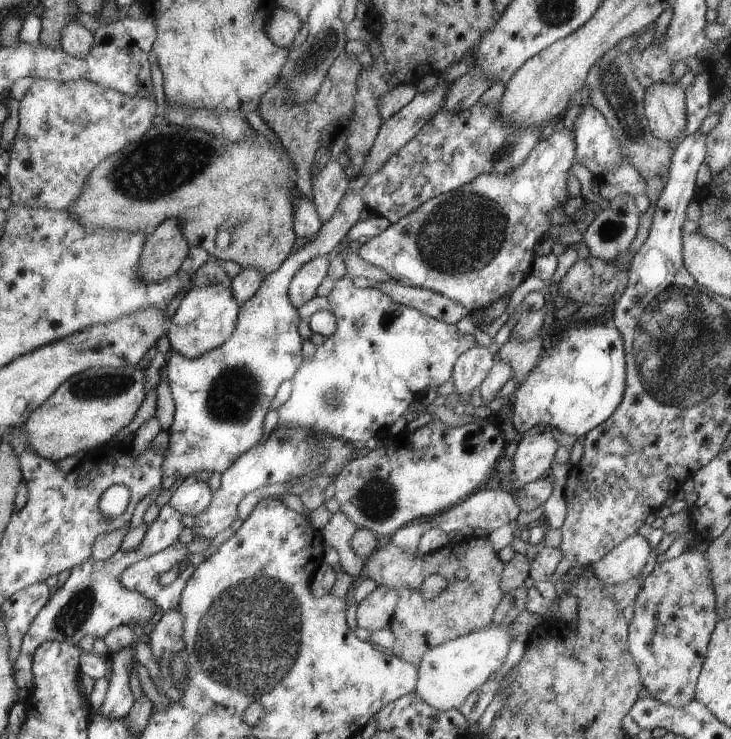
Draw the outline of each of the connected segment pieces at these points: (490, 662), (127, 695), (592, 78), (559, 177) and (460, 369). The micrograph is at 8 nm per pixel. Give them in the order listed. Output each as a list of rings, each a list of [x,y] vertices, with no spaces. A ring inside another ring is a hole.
[[[493,623],[428,650],[417,667],[417,696],[433,708],[442,711],[459,710],[466,698],[485,684],[490,675],[497,673],[507,661],[513,641],[509,627]]]
[[[127,647],[110,654],[108,662],[110,688],[98,712],[112,719],[126,718],[130,708],[133,708],[132,704],[135,704],[134,694],[130,690],[130,668],[134,662],[134,654]]]
[[[618,45],[606,52],[589,71],[586,87],[591,90],[592,106],[608,120],[629,164],[644,180],[655,178],[657,175],[664,175],[666,178],[676,146],[659,140],[650,133],[643,106],[645,89],[633,76],[628,53],[622,53]]]
[[[563,127],[559,131],[555,131],[554,134],[546,138],[546,140],[542,140],[537,148],[529,155],[529,158],[517,170],[506,175],[497,173],[480,175],[473,182],[467,183],[454,191],[432,198],[430,201],[421,205],[417,210],[414,210],[413,213],[409,213],[406,217],[403,217],[399,222],[390,224],[389,228],[386,228],[386,230],[379,233],[376,237],[370,238],[370,240],[360,248],[358,254],[369,264],[384,270],[392,280],[399,281],[410,287],[419,287],[440,294],[464,306],[469,312],[489,307],[492,303],[502,300],[502,298],[508,298],[508,296],[526,280],[526,276],[531,276],[532,262],[534,262],[534,248],[536,248],[536,244],[544,238],[544,234],[546,234],[546,230],[548,230],[548,226],[550,226],[548,212],[552,211],[552,208],[560,206],[560,204],[563,204],[562,208],[564,208],[564,200],[567,200],[566,178],[568,178],[568,170],[570,170],[571,166],[576,162],[575,158],[575,139],[571,136],[569,130]]]
[[[475,345],[471,350],[463,353],[453,367],[454,386],[458,394],[470,395],[475,388],[480,388],[482,382],[489,377],[494,366],[494,356],[488,348]]]

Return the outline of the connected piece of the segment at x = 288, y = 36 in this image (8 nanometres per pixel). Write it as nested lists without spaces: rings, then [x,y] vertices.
[[[276,8],[270,16],[267,24],[267,33],[269,38],[277,44],[278,47],[286,49],[293,48],[294,38],[301,30],[302,18],[293,11]]]

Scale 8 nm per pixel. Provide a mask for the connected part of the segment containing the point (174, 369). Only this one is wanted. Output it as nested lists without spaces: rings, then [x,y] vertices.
[[[360,191],[358,193],[348,192],[348,194],[344,194],[344,198],[342,198],[336,213],[332,216],[332,218],[323,224],[320,233],[314,239],[304,241],[304,245],[299,247],[298,251],[294,255],[290,255],[290,257],[281,266],[281,269],[266,275],[261,283],[260,288],[257,289],[257,292],[249,300],[246,300],[246,302],[241,304],[241,313],[240,317],[237,319],[237,327],[234,330],[233,337],[231,337],[229,341],[224,342],[224,344],[222,344],[218,349],[210,350],[209,353],[205,353],[203,356],[194,359],[185,358],[184,355],[175,351],[170,356],[168,363],[165,365],[164,379],[170,385],[172,398],[176,403],[176,412],[174,414],[174,423],[168,430],[170,443],[165,454],[164,481],[161,483],[162,486],[171,486],[181,476],[184,476],[186,479],[187,477],[197,476],[198,473],[202,471],[209,473],[210,476],[215,472],[222,475],[226,470],[230,469],[230,466],[233,466],[233,463],[237,461],[242,454],[245,454],[248,452],[248,450],[253,449],[253,447],[260,442],[262,436],[264,436],[264,416],[266,416],[266,412],[268,412],[268,404],[270,404],[270,402],[272,402],[272,398],[276,396],[276,392],[278,392],[280,384],[282,384],[284,380],[291,380],[295,374],[295,371],[303,362],[302,352],[300,352],[300,350],[302,350],[302,338],[300,338],[300,334],[298,334],[300,316],[298,316],[297,307],[291,302],[289,286],[292,284],[294,276],[298,273],[298,270],[301,269],[303,265],[308,263],[310,260],[317,258],[318,256],[329,255],[336,251],[336,248],[339,246],[340,242],[342,242],[342,239],[346,235],[351,234],[354,228],[356,228],[356,225],[360,222],[360,216],[365,209],[367,209],[367,207],[364,200],[361,198]]]

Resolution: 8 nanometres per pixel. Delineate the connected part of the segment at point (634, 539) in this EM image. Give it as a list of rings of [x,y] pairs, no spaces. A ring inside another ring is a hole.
[[[637,533],[588,568],[603,584],[623,584],[641,574],[651,550],[650,542]]]

